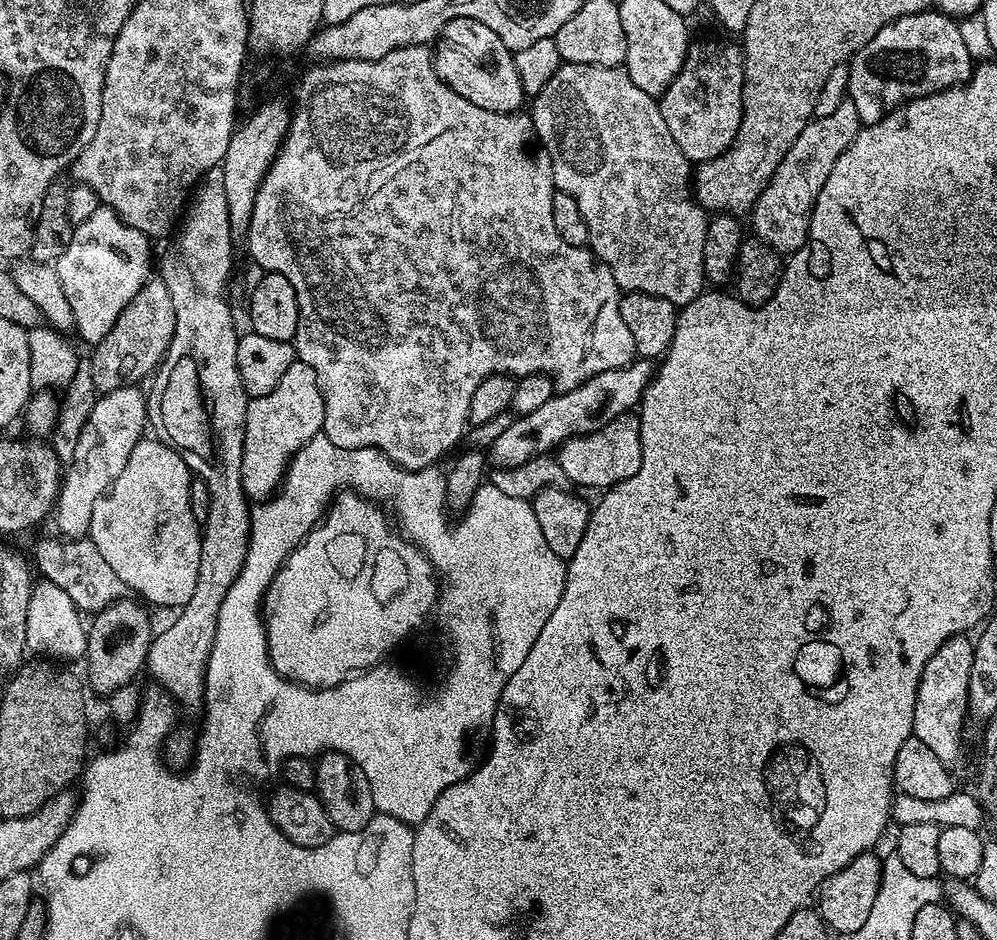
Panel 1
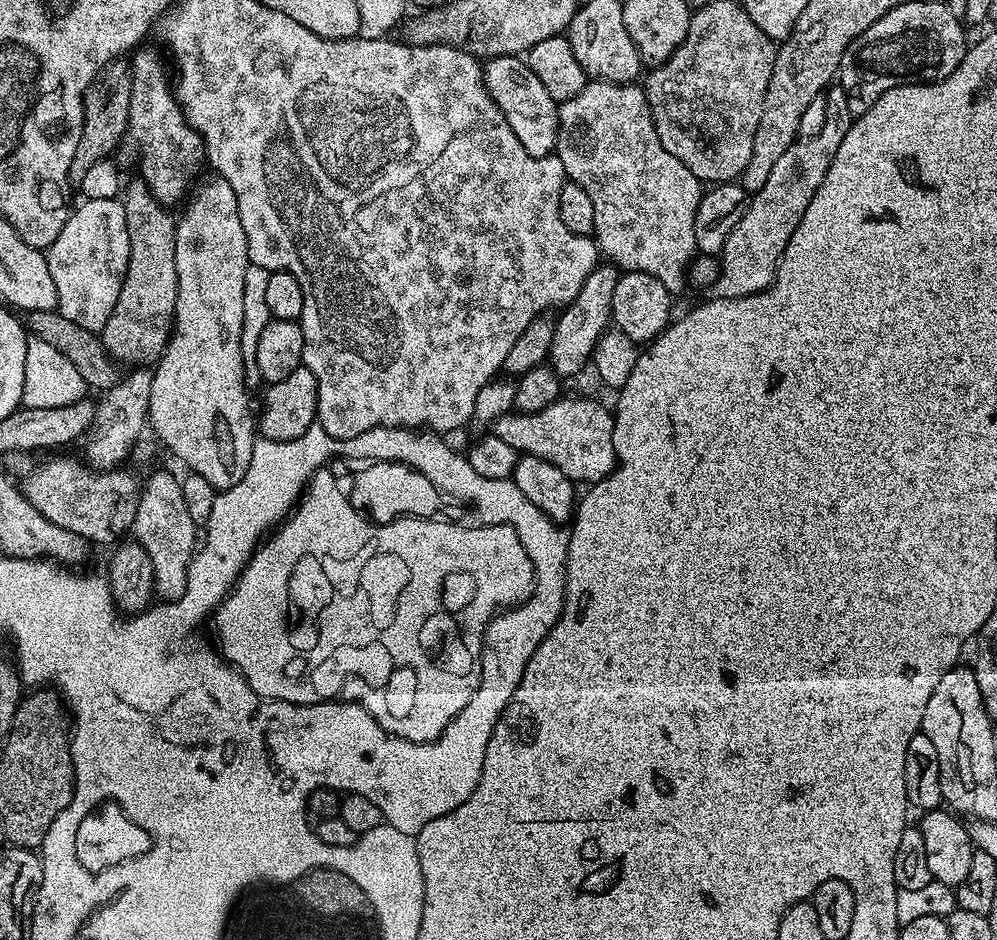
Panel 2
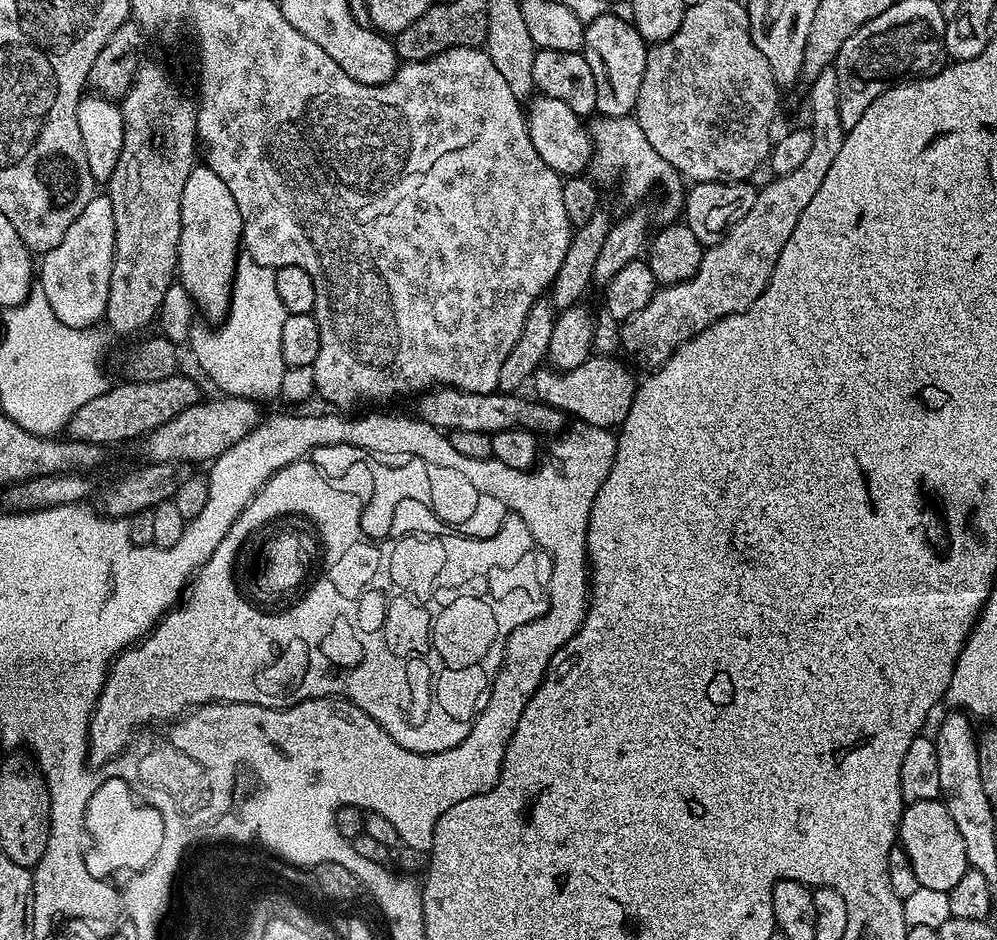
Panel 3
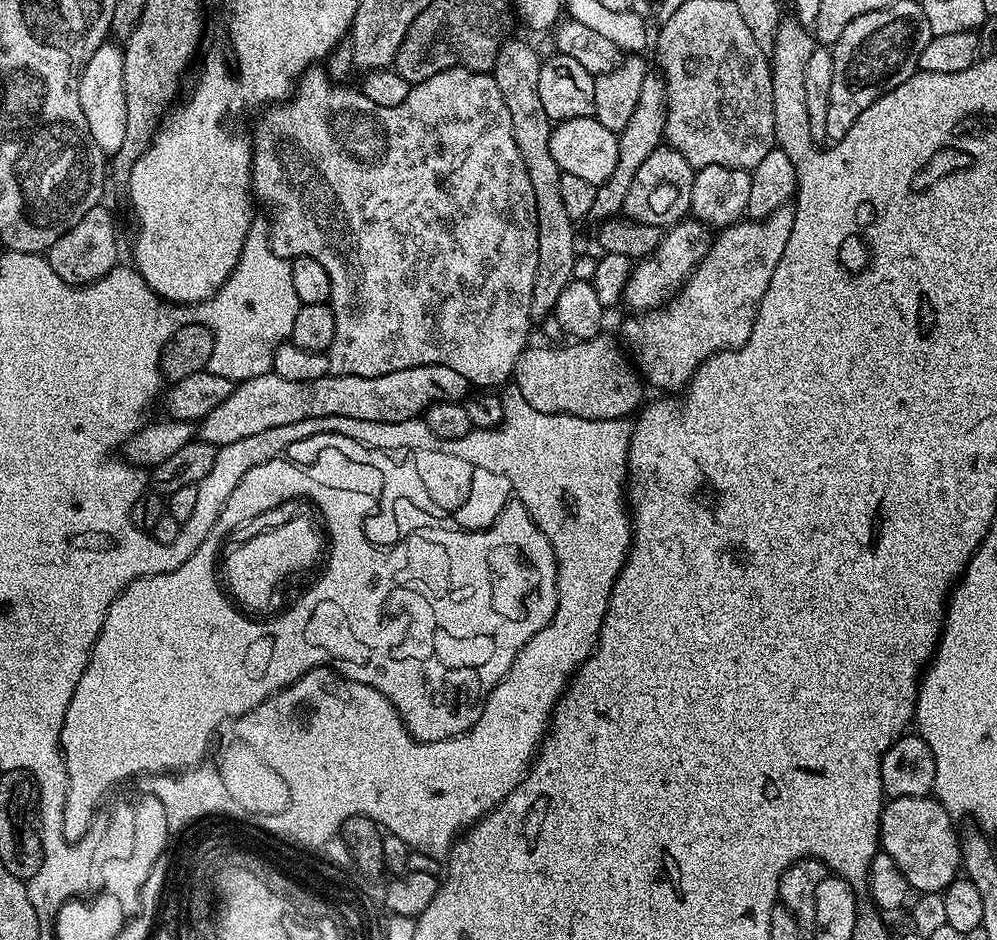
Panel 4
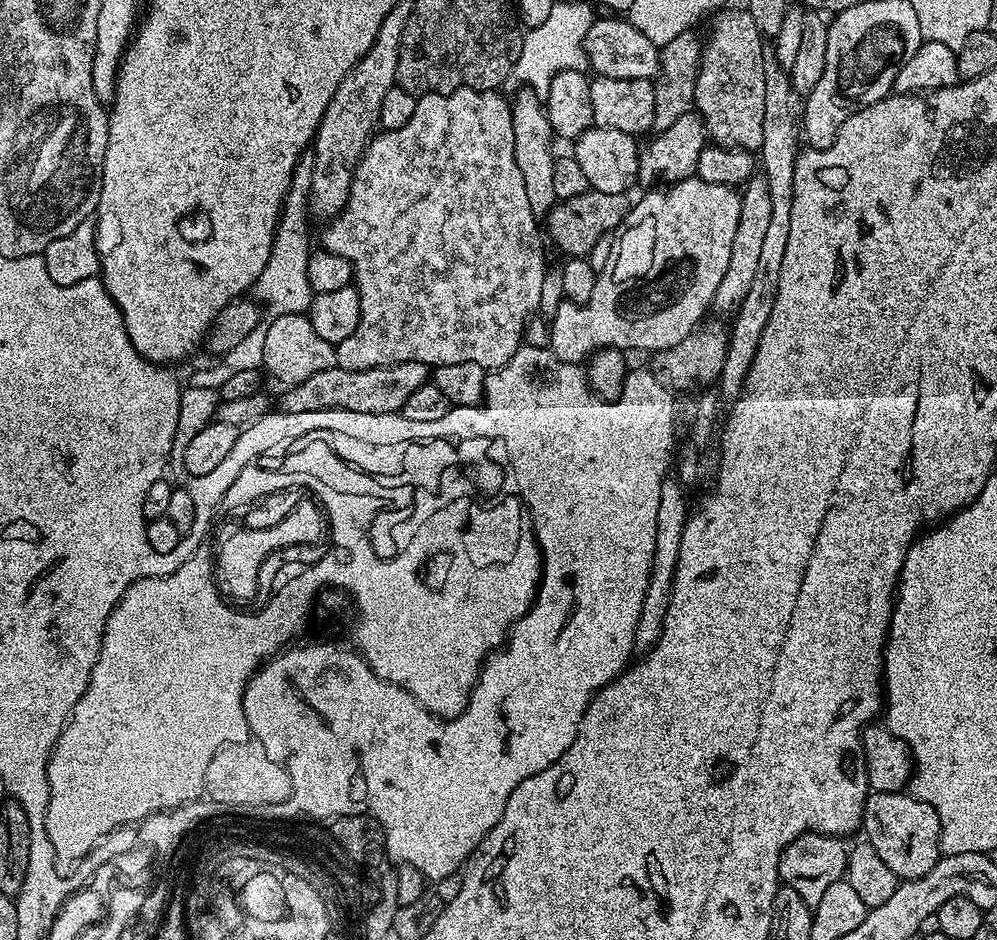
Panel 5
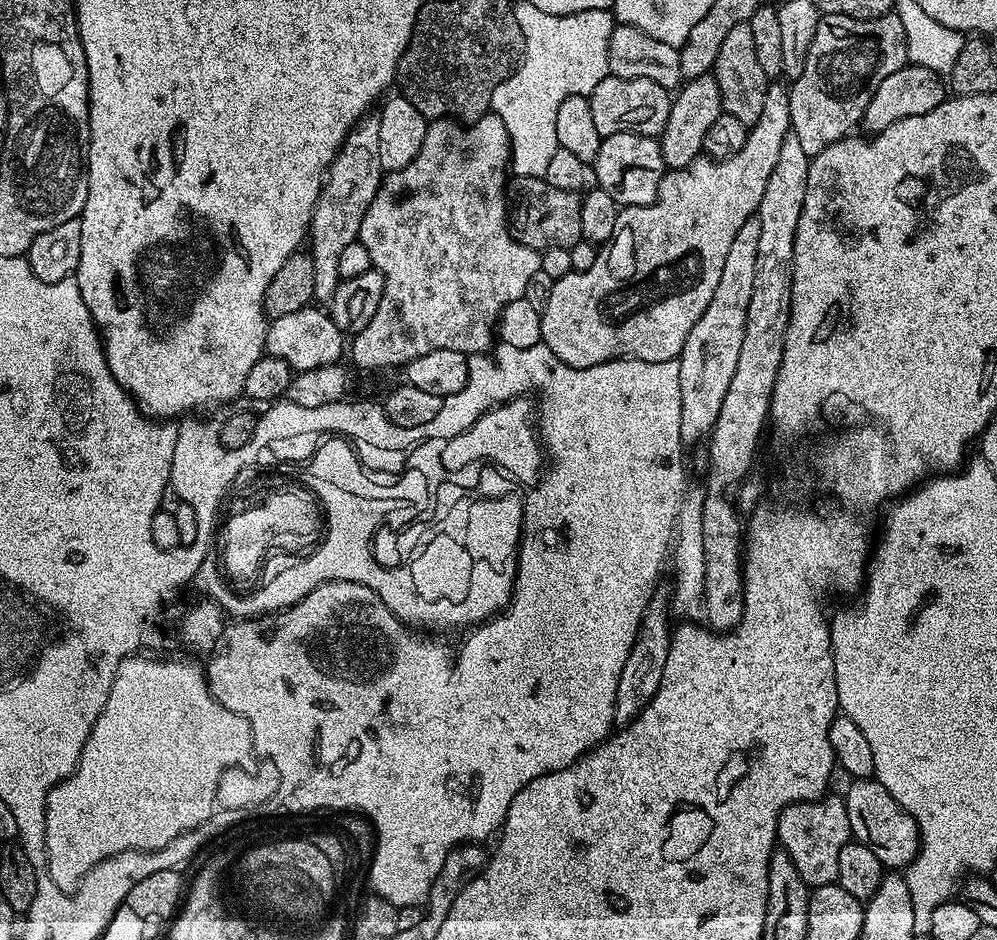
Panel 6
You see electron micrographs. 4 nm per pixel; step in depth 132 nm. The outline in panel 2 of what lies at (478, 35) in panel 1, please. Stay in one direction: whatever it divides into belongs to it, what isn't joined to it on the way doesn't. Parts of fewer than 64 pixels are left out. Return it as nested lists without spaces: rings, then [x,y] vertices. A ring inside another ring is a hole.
[[[494,56],[483,65],[484,88],[493,102],[500,107],[506,122],[510,122],[510,130],[522,142],[526,154],[534,158],[551,156],[556,151],[556,135],[558,134],[558,102],[546,94],[546,86],[542,86],[538,74],[530,70],[530,66],[520,56]]]

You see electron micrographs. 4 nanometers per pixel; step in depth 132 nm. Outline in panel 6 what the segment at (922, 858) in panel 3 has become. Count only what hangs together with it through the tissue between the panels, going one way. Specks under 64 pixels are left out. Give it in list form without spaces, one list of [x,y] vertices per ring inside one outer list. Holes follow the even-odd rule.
[[[856,778],[851,781],[848,792],[843,793],[846,802],[846,814],[850,818],[850,826],[852,827],[853,837],[859,843],[870,846],[870,850],[874,850],[874,855],[878,857],[878,862],[884,864],[888,870],[904,870],[908,865],[916,859],[918,850],[920,849],[920,831],[912,817],[903,806],[893,798],[890,790],[886,790],[886,786],[882,786],[880,781],[875,778]]]

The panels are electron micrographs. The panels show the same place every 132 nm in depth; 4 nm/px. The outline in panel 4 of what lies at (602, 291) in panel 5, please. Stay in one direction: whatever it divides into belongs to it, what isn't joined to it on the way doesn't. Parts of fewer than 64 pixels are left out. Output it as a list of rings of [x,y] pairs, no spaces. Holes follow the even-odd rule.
[[[685,218],[679,224],[671,225],[663,233],[655,252],[633,267],[632,277],[624,287],[623,303],[629,304],[632,307],[631,311],[636,314],[664,307],[683,288],[688,277],[700,265],[702,258],[708,252],[709,243],[709,229],[695,218]]]

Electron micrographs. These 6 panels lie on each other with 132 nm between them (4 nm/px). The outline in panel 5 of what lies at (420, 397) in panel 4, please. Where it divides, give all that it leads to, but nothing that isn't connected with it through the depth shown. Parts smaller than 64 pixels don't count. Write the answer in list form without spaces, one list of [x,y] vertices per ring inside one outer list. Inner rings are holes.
[[[402,362],[401,364],[391,364],[388,368],[371,368],[370,370],[346,370],[345,368],[331,368],[321,370],[311,378],[306,378],[306,382],[298,382],[285,387],[284,392],[278,396],[279,411],[290,414],[303,414],[310,410],[355,410],[358,414],[390,414],[399,412],[402,406],[406,406],[406,398],[418,390],[418,386],[429,383],[429,365],[422,362]]]

